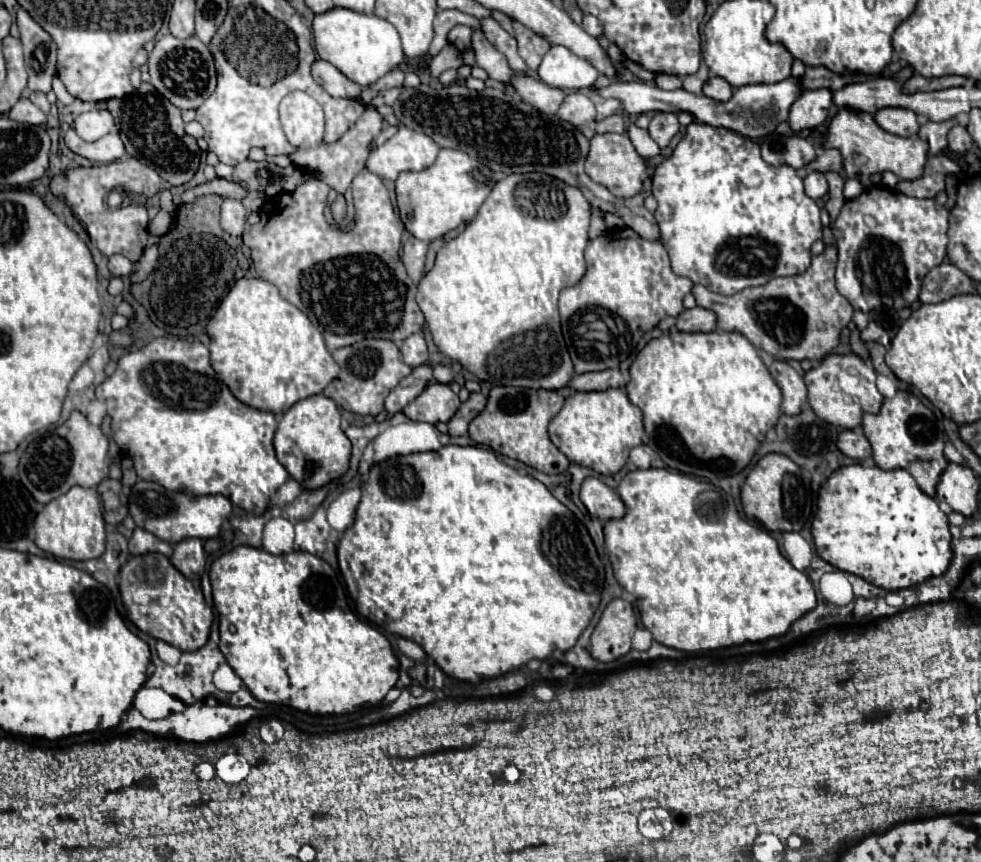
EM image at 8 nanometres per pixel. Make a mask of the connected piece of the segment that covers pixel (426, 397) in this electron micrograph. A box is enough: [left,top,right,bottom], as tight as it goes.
[403,382,461,422]

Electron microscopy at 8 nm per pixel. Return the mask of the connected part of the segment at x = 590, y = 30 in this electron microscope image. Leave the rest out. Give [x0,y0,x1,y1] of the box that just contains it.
[581,14,603,38]

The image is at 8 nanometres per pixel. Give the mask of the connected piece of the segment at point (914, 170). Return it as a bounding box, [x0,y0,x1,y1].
[829,108,927,184]

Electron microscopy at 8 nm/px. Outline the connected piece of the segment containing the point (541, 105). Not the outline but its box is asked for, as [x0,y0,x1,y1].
[513,76,565,114]

